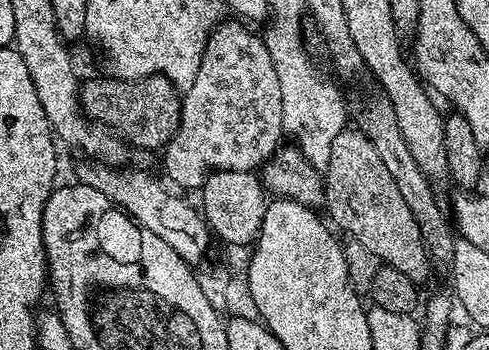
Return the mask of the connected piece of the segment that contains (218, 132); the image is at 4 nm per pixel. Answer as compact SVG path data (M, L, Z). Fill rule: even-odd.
M237 19L229 20L233 21L222 20L210 33L199 71L195 74L195 83L184 90L181 98L181 126L163 146L165 173L178 185L178 190L200 190L205 178L219 169L244 173L260 170L283 141L282 92L279 91L279 80L271 63L271 55L264 40L258 34L256 37L248 24Z

